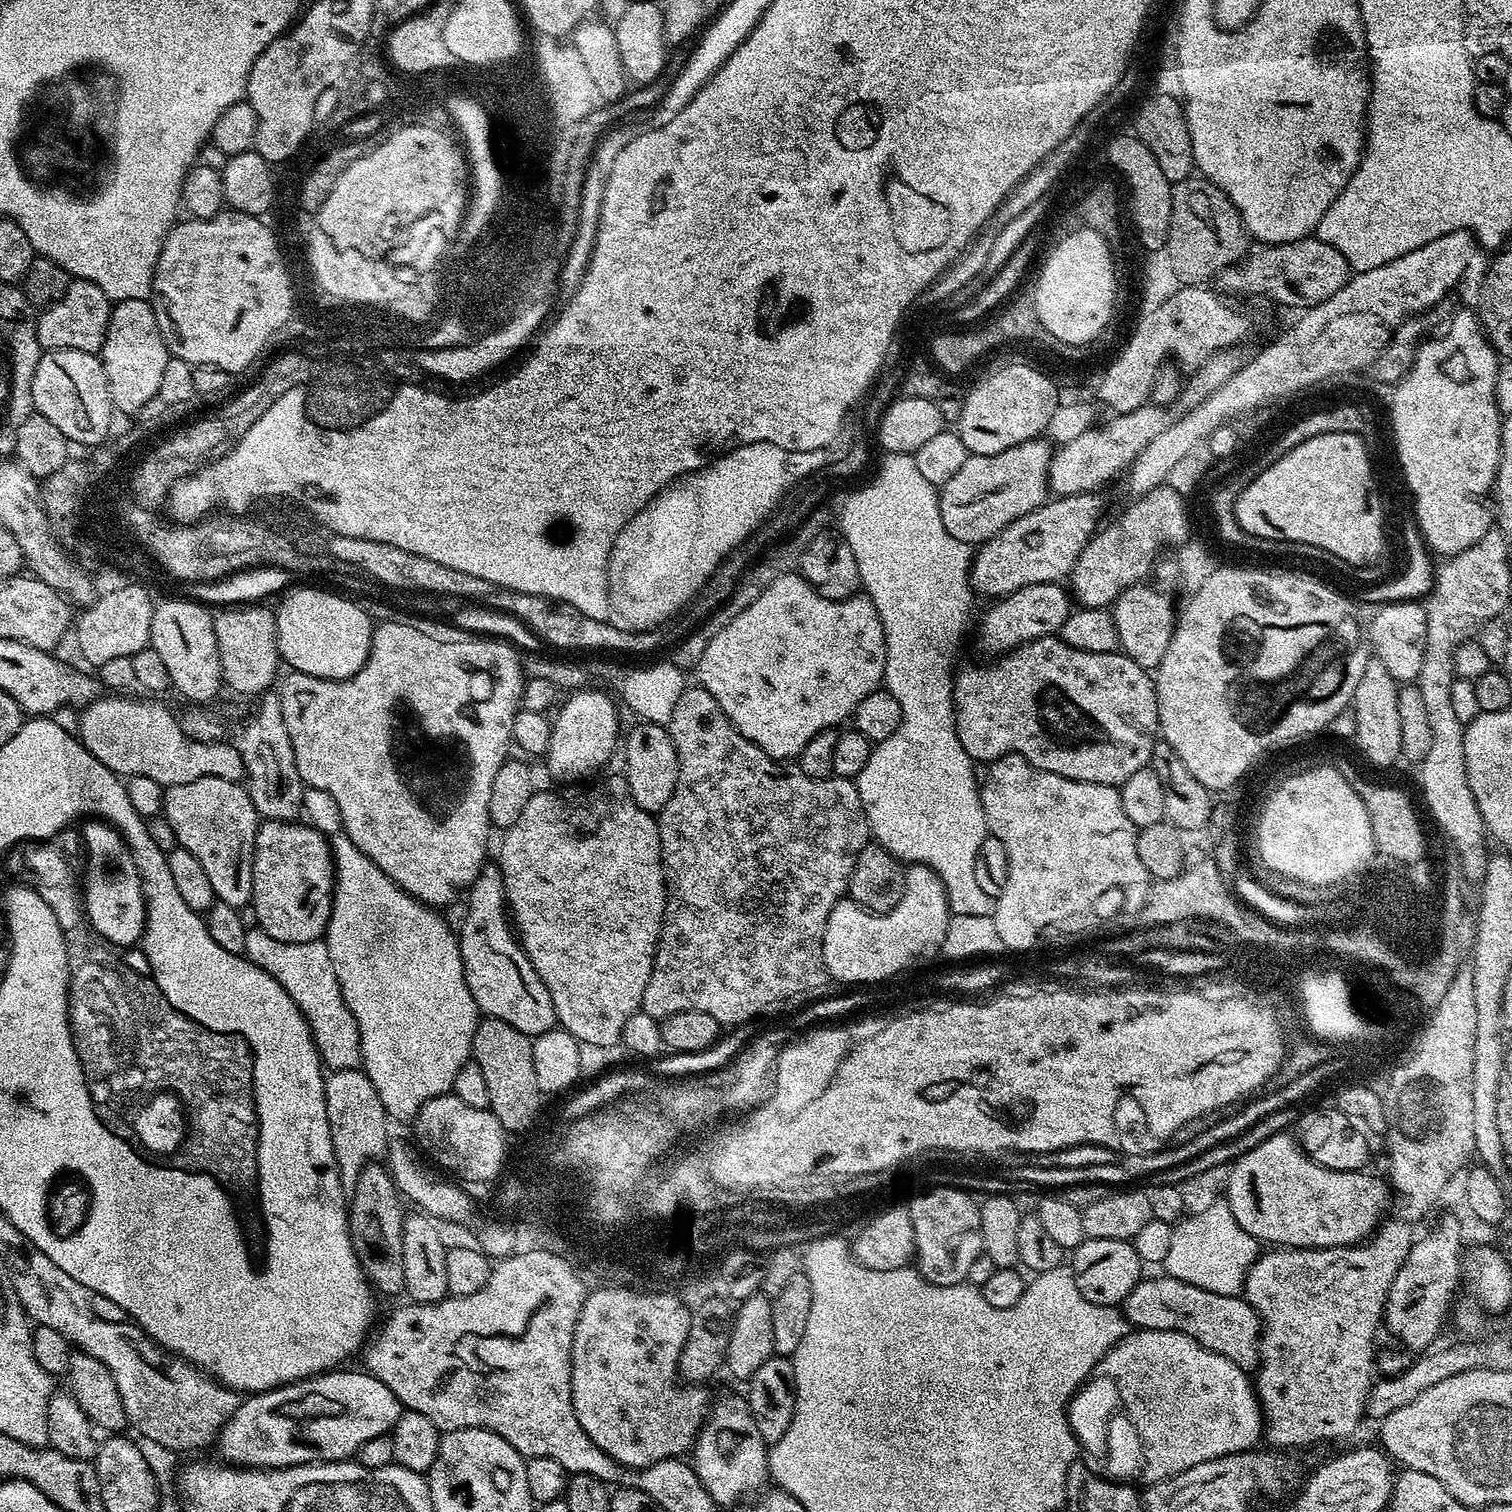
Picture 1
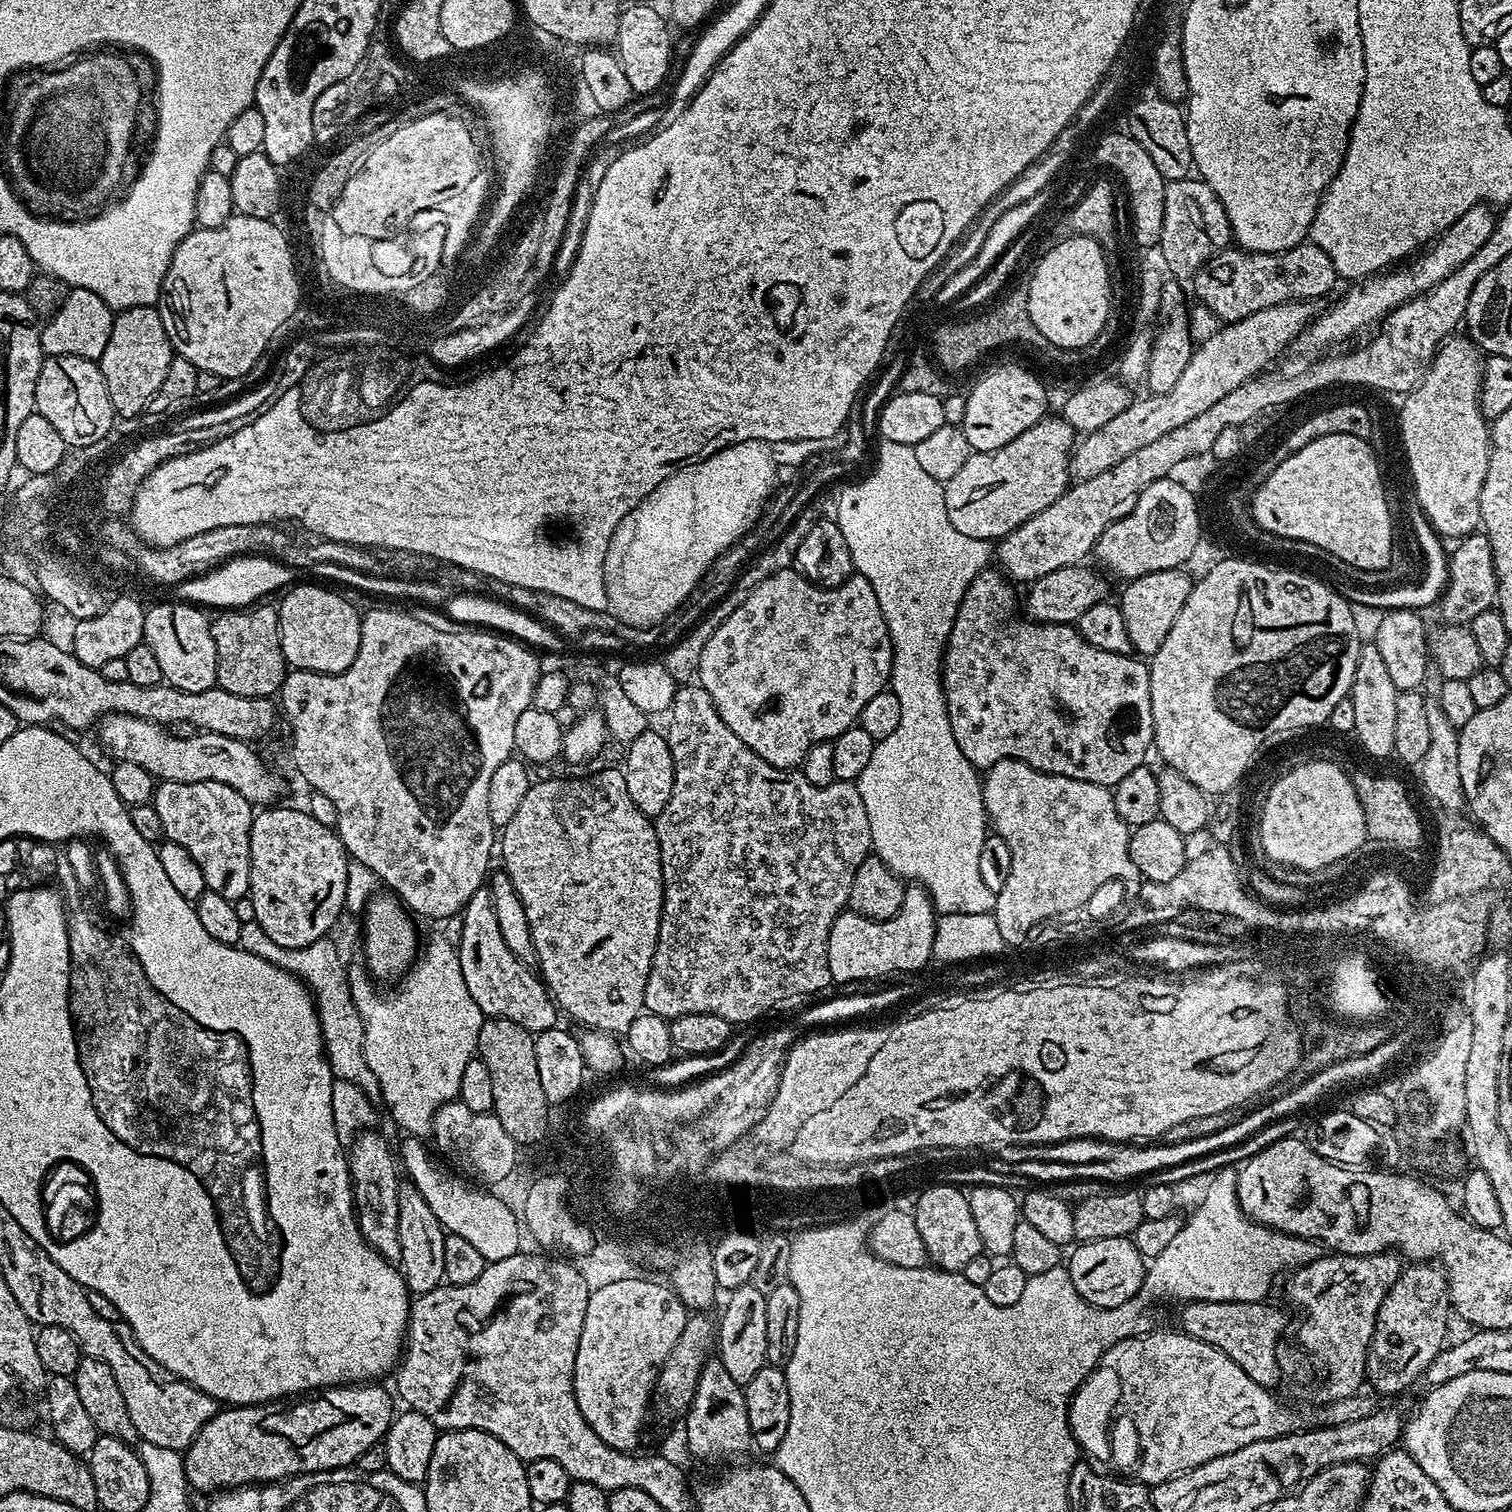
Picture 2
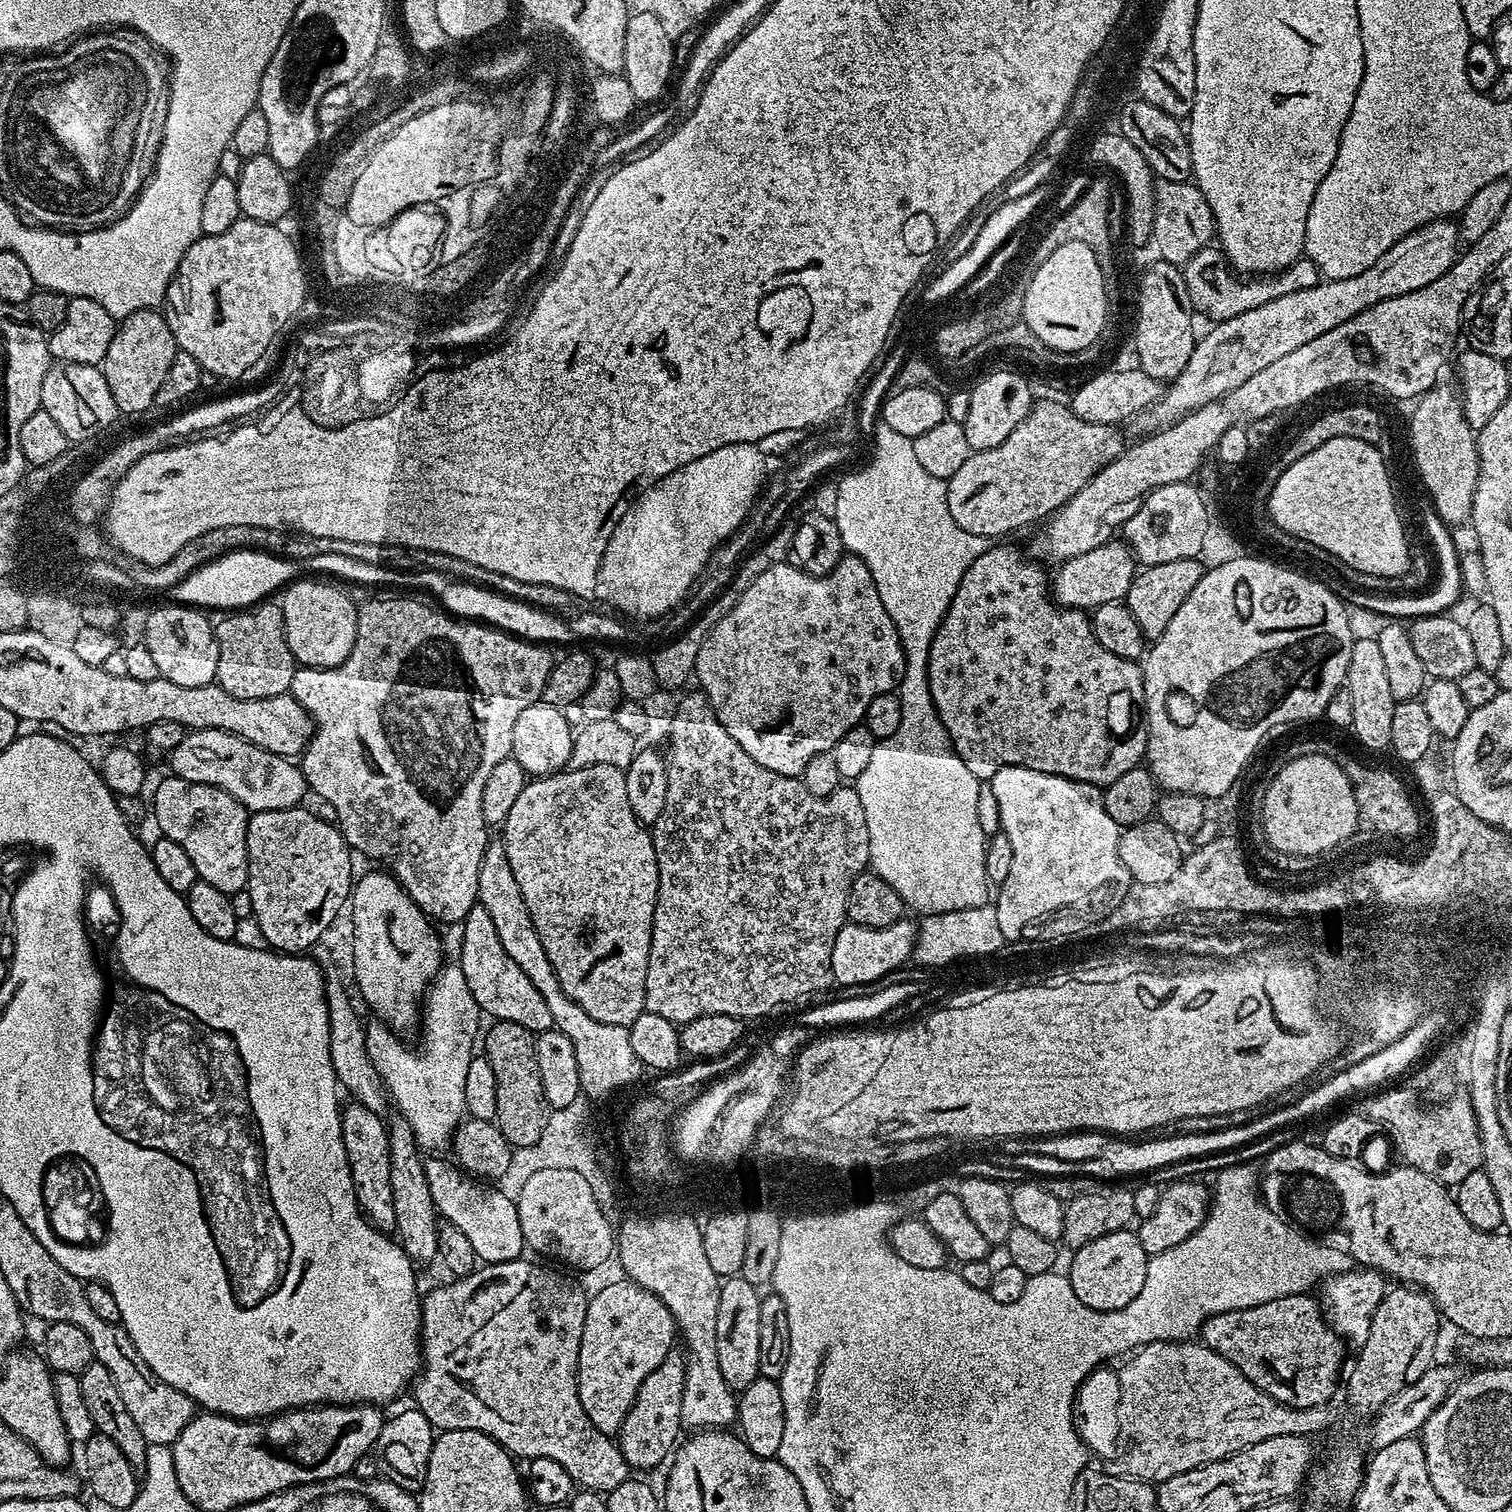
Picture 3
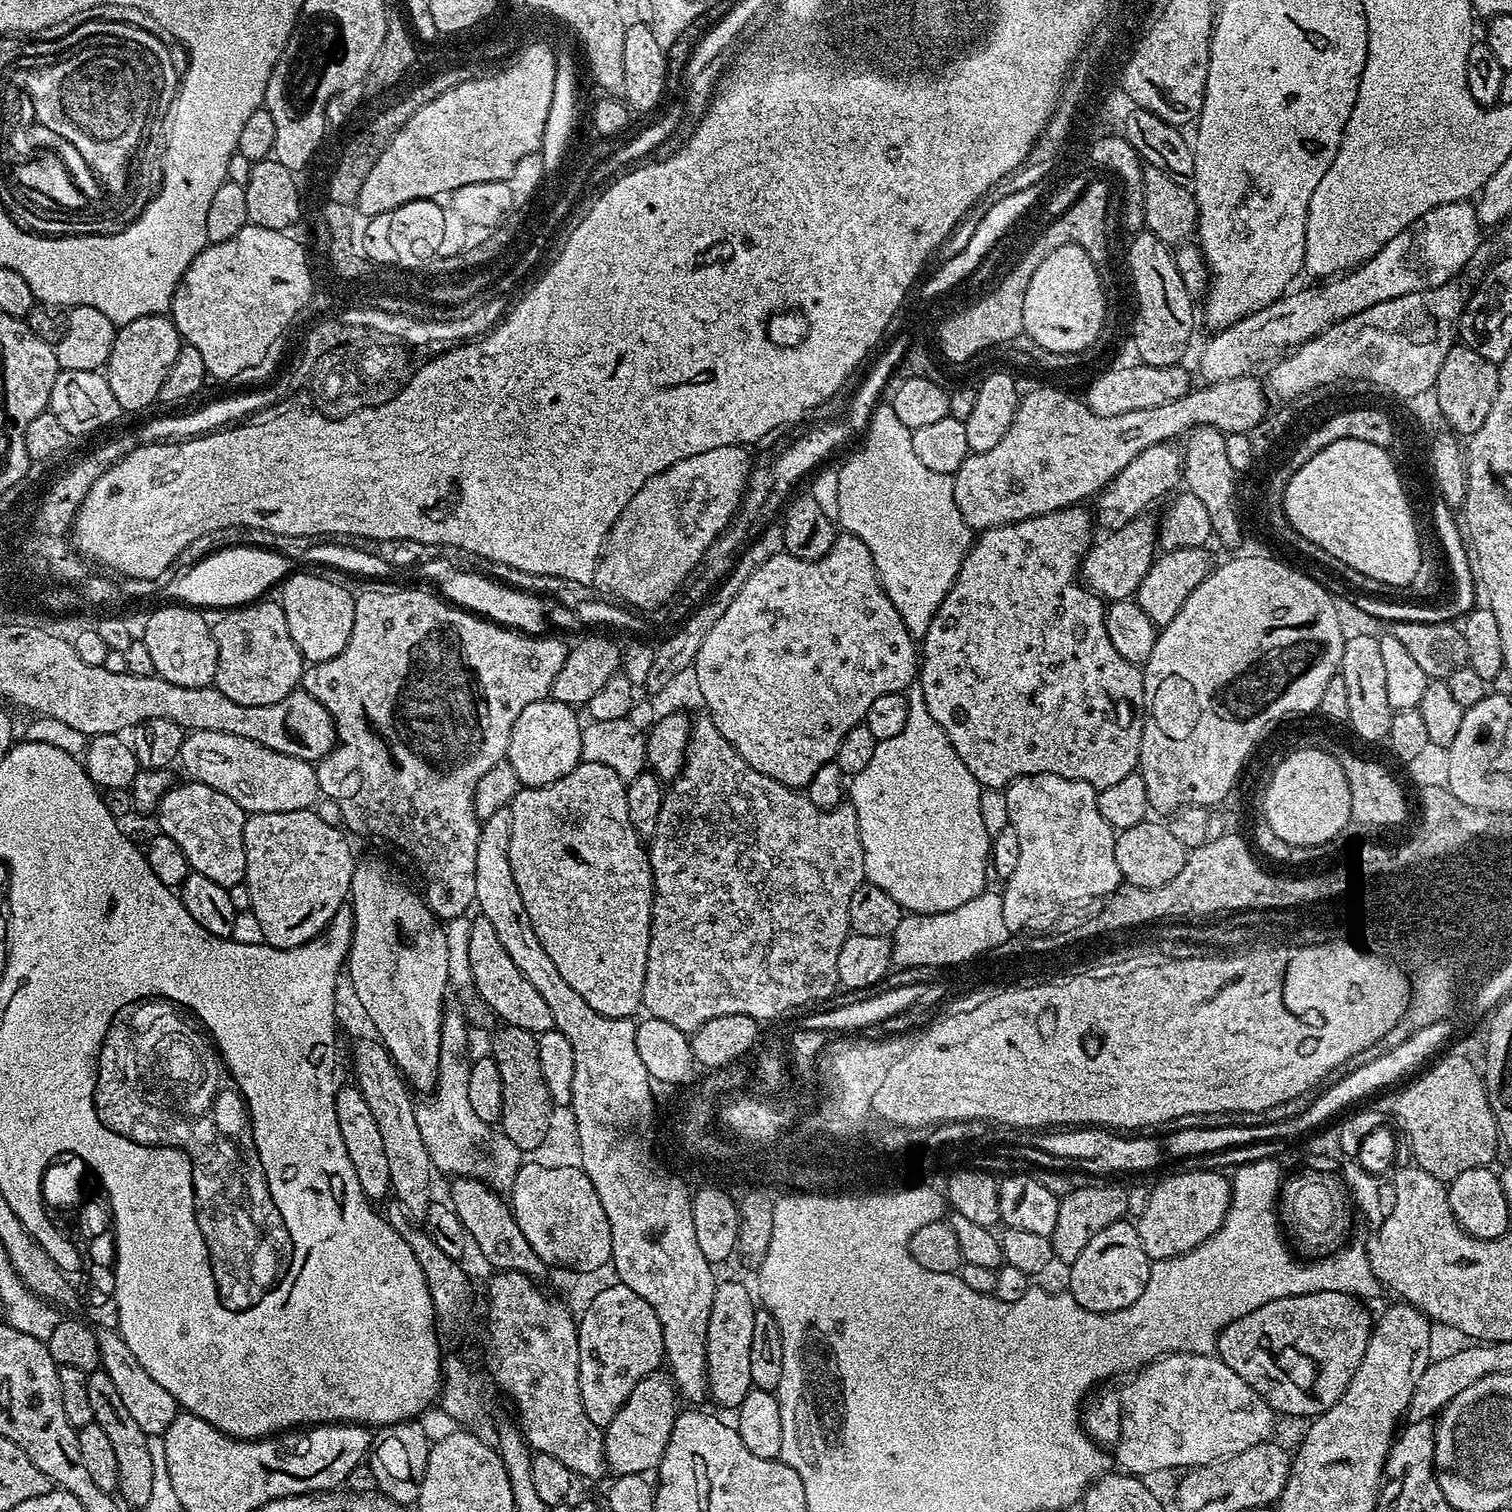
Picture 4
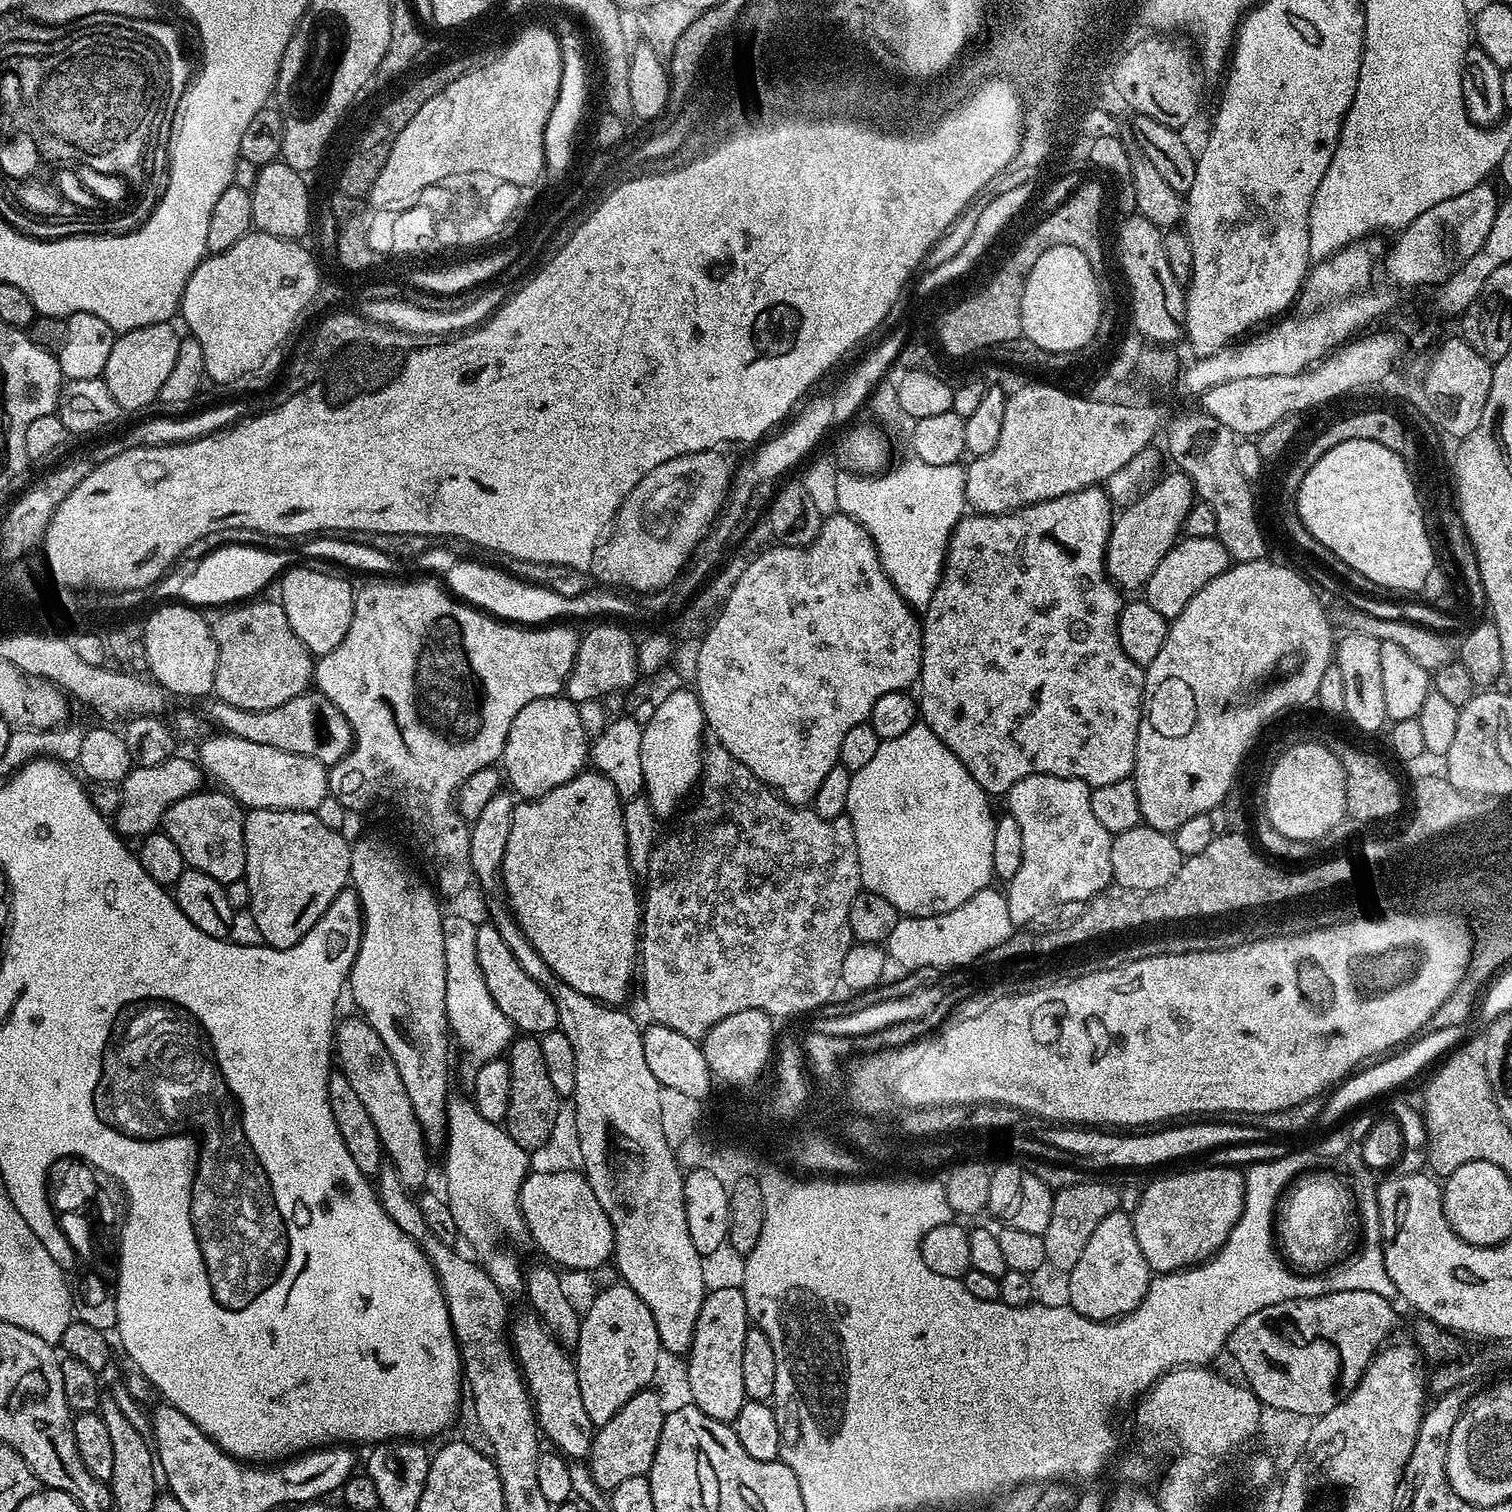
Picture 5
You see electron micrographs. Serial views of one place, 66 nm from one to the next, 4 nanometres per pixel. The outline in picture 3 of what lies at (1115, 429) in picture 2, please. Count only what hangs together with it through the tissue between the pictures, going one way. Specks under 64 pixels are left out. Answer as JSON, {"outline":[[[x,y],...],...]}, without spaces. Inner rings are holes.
{"outline":[[[1455,219],[1432,220],[1394,242],[1394,246],[1390,246],[1390,250],[1386,250],[1370,270],[1362,270],[1362,274],[1354,274],[1354,278],[1324,280],[1310,286],[1310,290],[1282,294],[1282,298],[1274,298],[1274,302],[1266,302],[1266,306],[1246,310],[1246,314],[1238,314],[1238,318],[1213,323],[1212,329],[1195,341],[1185,368],[1167,385],[1161,399],[1139,414],[1138,421],[1142,427],[1148,428],[1144,430],[1167,427],[1187,412],[1206,406],[1206,402],[1214,402],[1230,394],[1234,386],[1242,386],[1242,382],[1270,366],[1270,362],[1290,354],[1290,350],[1298,350],[1298,346],[1306,346],[1306,342],[1314,342],[1318,334],[1334,330],[1334,326],[1365,312],[1378,301],[1430,286],[1434,278],[1442,278],[1442,274],[1446,274],[1446,270],[1456,262],[1456,244],[1460,243]]]}

